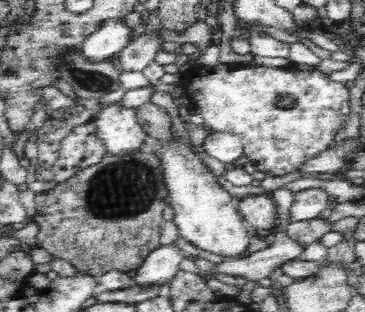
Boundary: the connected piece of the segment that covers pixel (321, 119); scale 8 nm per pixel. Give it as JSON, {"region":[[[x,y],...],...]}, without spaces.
{"region":[[[219,63],[209,70],[190,68],[179,73],[181,81],[191,92],[191,100],[205,116],[205,122],[215,132],[237,135],[244,144],[244,155],[269,176],[283,176],[298,169],[306,160],[315,158],[334,142],[336,130],[349,113],[349,89],[344,84],[333,82],[329,75],[319,69],[299,70],[295,66],[271,67],[250,64]]]}

